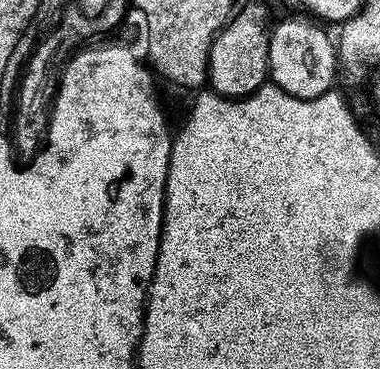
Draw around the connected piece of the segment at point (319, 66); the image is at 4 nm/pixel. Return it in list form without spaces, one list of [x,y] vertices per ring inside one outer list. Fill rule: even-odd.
[[[286,19],[269,34],[269,78],[284,93],[304,101],[325,96],[338,73],[338,49],[317,22]],[[309,21],[309,22],[308,22]]]

